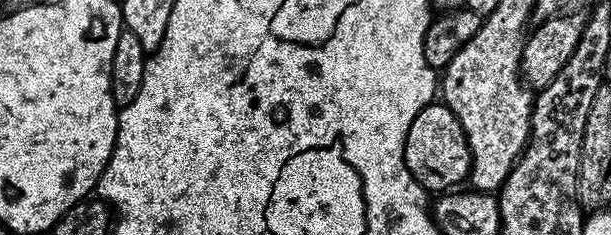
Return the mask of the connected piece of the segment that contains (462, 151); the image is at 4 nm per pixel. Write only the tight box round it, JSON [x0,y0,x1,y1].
[404,101,472,193]

